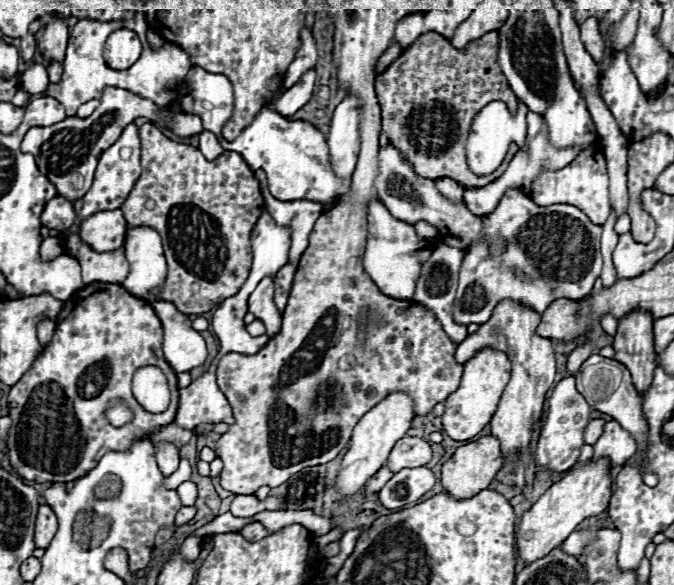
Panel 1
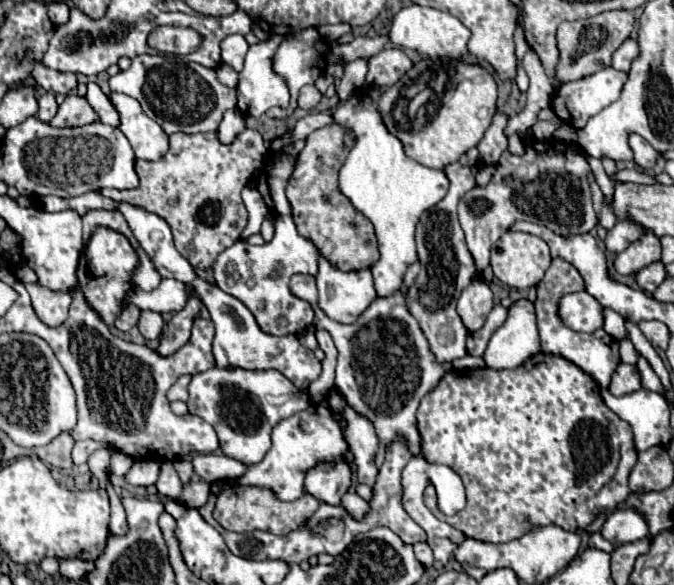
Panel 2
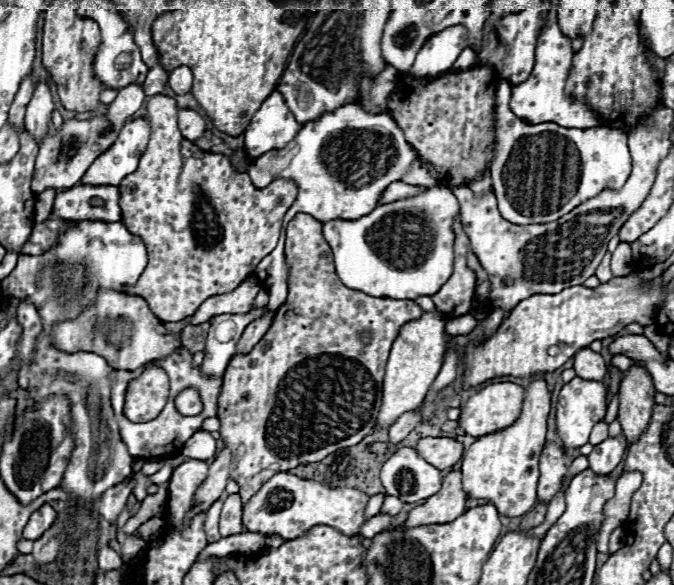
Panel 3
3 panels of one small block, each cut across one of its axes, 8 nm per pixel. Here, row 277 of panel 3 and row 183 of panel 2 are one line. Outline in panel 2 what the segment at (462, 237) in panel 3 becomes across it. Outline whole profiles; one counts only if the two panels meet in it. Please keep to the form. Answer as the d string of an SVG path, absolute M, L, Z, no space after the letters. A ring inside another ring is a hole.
M452 162L444 170L450 180L450 190L434 208L422 214L416 226L416 246L422 268L418 278L406 292L406 306L414 314L414 318L418 318L420 328L428 338L430 348L436 354L438 362L452 362L456 358L466 356L466 338L468 338L468 330L462 324L460 316L456 314L456 300L464 290L464 286L468 286L472 280L476 280L476 276L480 276L478 268L474 266L470 250L466 250L466 240L456 214L460 198L476 186L474 182L476 168Z

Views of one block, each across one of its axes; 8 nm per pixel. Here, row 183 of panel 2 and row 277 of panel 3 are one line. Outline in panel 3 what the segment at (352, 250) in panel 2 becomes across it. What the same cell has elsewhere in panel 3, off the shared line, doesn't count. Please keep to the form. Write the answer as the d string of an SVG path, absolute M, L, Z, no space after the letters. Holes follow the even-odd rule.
M298 214L286 228L288 300L274 312L266 336L248 354L230 360L218 398L220 436L232 450L230 478L238 482L242 504L278 472L312 464L338 448L358 444L372 432L382 408L382 380L394 338L400 328L424 312L412 300L374 298L346 288L334 270L332 250L322 236L322 222Z

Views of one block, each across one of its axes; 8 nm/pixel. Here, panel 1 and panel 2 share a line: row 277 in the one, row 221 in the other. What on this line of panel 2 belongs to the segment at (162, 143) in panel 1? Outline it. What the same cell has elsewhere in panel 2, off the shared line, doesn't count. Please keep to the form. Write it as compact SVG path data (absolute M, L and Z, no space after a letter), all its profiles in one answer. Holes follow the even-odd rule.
M246 128L242 134L238 134L238 138L230 146L218 142L216 132L172 134L170 148L158 162L136 160L136 174L140 176L140 188L128 190L128 192L102 189L100 193L116 202L124 200L130 204L138 204L138 206L162 216L172 228L176 250L192 264L192 268L210 268L214 264L216 256L224 248L232 246L240 238L242 230L246 228L248 214L246 214L246 206L242 202L240 192L254 176L254 170L260 170L264 166L266 156L268 156L268 148L262 140L262 134L258 130L250 130L250 128Z

